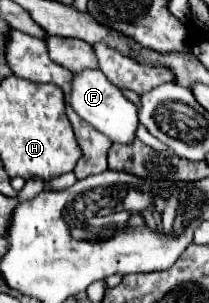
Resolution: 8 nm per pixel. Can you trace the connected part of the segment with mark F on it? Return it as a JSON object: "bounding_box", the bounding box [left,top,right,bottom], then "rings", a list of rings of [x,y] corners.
{"bounding_box":[68,70,138,144],"rings":[[[82,70],[80,74],[74,74],[72,76],[68,104],[72,106],[72,110],[82,120],[86,120],[88,124],[92,124],[102,134],[110,136],[112,142],[128,144],[128,142],[132,142],[136,138],[138,108],[130,100],[126,100],[122,96],[120,88],[116,88],[100,70]]]}

